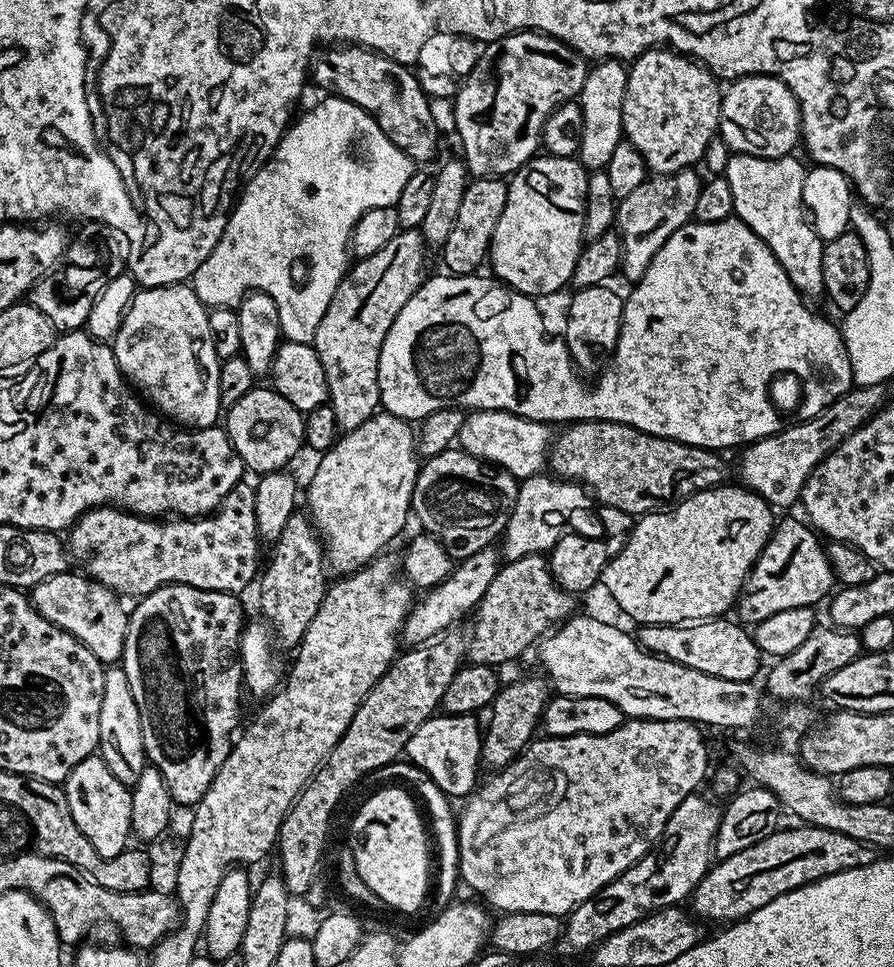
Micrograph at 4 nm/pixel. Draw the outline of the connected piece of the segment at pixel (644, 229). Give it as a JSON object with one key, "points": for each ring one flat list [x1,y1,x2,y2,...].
{"points":[[684,168,668,176,653,175,644,180,638,190,618,201,614,228,622,242,622,276,632,280,631,282,639,282,646,270,650,270,654,254,662,250,662,242,666,242,666,238,670,238,674,230,678,230,695,217,701,183,702,176,699,176,696,170]]}

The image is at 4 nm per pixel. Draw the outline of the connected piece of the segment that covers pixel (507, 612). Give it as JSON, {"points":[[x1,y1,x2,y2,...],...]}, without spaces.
{"points":[[543,555,507,561,496,571,494,582,486,586,486,594,474,609,476,621,472,637,466,640,467,659,476,666,497,666,518,659,532,643,533,647,577,611,576,600,573,593,556,585]]}

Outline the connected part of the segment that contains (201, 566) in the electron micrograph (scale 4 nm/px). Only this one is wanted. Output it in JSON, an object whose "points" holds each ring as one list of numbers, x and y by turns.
{"points":[[241,480,226,494,220,507,203,518,145,518,112,506,93,508,72,525,66,536,66,551,71,563,89,580,95,580,124,598,143,598,166,584,185,584,211,592,240,594,252,579,252,583,257,579,262,564,262,541,254,518,255,493,250,482]]}

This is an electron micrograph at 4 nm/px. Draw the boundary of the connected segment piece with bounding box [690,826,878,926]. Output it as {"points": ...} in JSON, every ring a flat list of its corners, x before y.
{"points":[[811,826,796,827,800,828,781,827,779,830,771,832,762,842,758,842,754,846,746,846,746,850,738,850,738,854,730,854,730,858,725,860,716,860,690,897,690,905,692,904,693,908,691,911,701,921,717,920,720,926,724,926,729,922,745,920,751,912,766,906,766,902,774,902,774,898,778,898,790,890,800,888,804,884,815,884,817,880,826,878,830,874,838,874,842,870,861,868,872,864,878,858,877,853,869,844,858,842,846,834,838,834,834,830]]}

